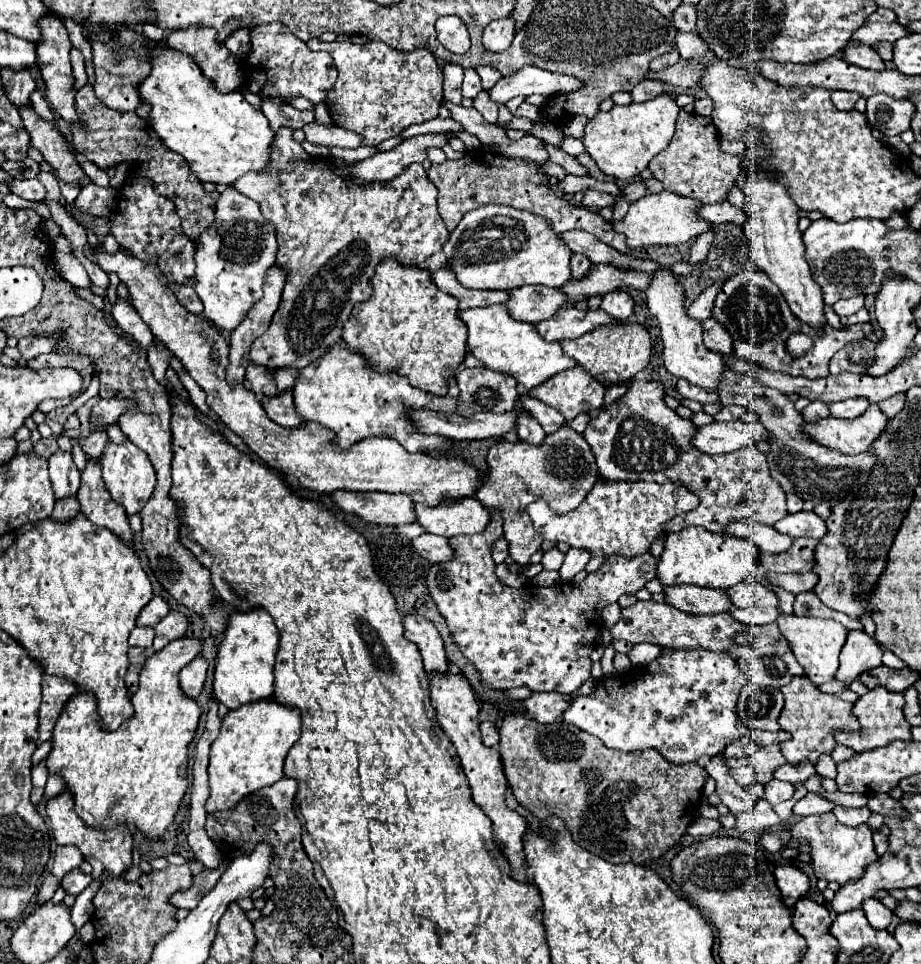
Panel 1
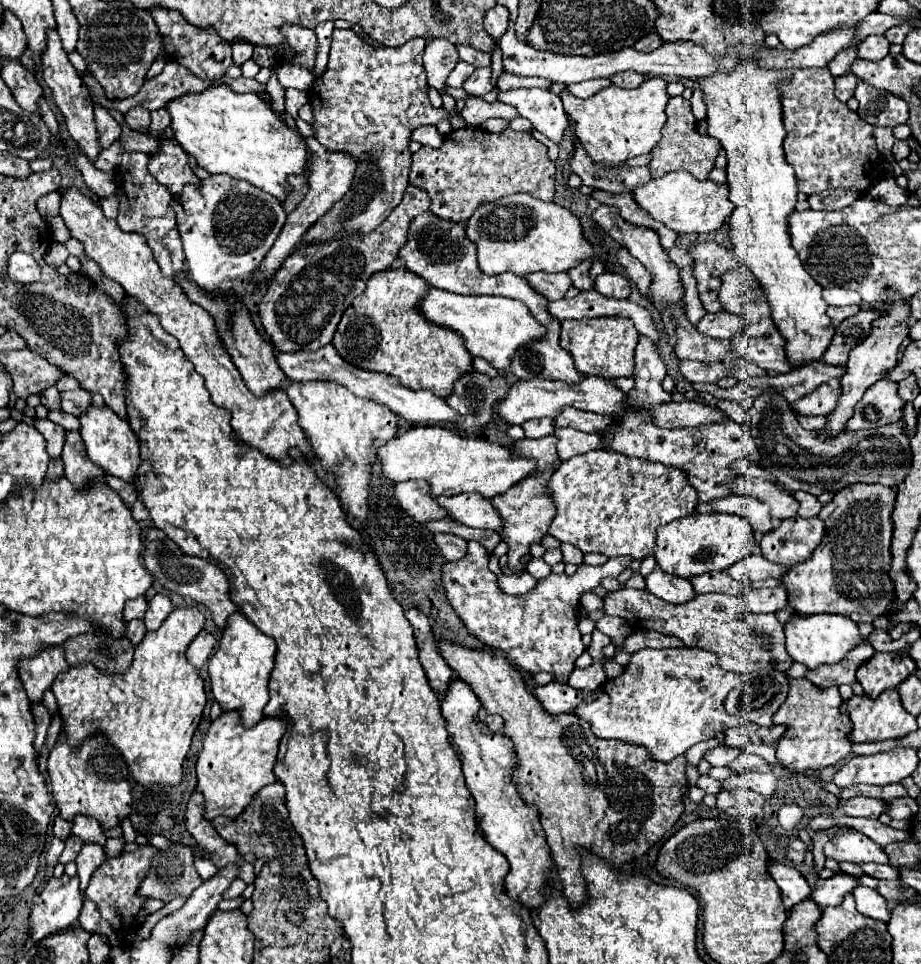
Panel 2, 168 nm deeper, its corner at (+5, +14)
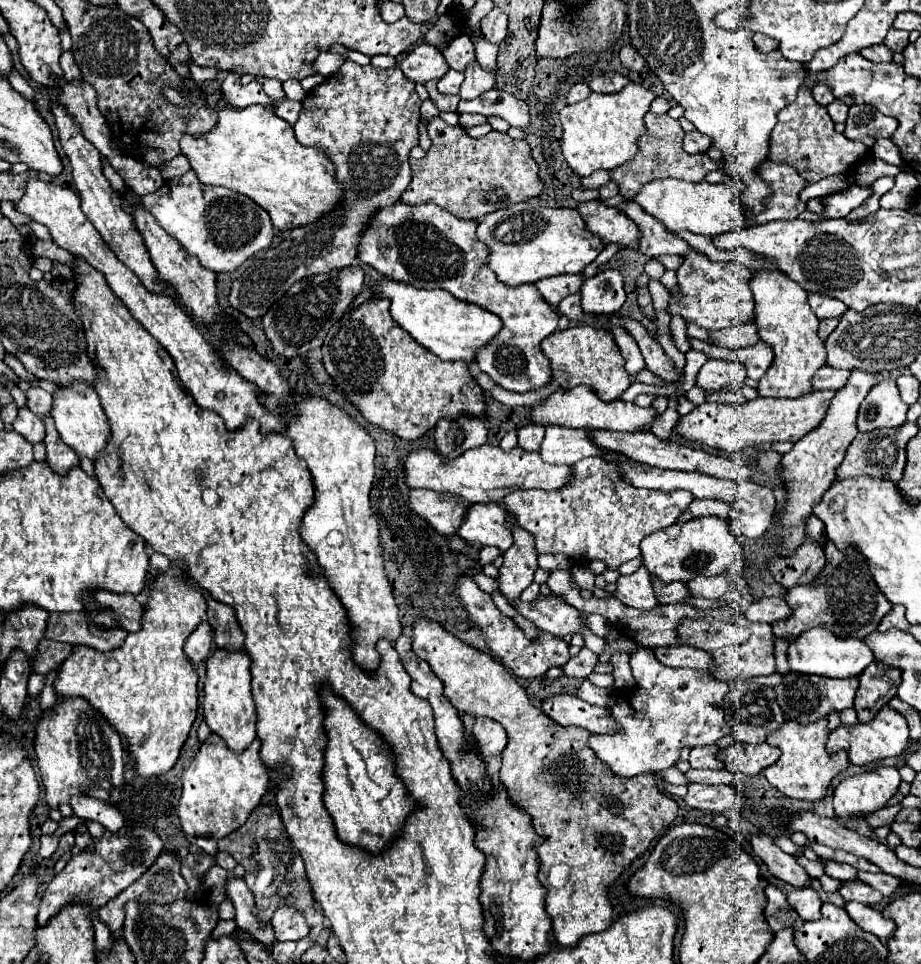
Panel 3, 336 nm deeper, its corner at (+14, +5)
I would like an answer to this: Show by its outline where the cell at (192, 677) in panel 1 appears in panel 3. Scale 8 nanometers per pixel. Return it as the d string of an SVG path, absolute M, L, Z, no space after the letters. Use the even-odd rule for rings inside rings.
M202 621L194 633L186 639L186 645L184 645L184 651L186 655L190 657L190 661L194 665L198 665L200 661L204 661L208 655L210 655L210 647L212 647L212 629L208 625L208 621Z

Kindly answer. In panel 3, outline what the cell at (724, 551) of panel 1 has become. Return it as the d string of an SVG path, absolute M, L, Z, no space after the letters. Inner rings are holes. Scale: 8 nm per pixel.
M698 517L686 523L674 523L658 533L648 535L640 543L640 549L642 549L644 567L648 569L648 573L666 583L670 581L686 583L698 575L704 575L704 577L720 575L742 553L740 543L736 541L734 533L730 533L730 521L718 519L718 517Z

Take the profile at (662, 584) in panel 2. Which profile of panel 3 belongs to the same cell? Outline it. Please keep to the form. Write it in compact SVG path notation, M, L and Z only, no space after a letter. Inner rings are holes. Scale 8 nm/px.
M640 567L636 573L628 575L628 577L618 577L616 581L616 591L612 593L618 601L622 601L628 607L634 609L654 609L656 597L654 597L654 589L652 589L652 581L650 581L650 573Z

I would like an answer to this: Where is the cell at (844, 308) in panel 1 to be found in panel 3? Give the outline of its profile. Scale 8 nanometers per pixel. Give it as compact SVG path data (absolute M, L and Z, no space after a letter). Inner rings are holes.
M808 293L808 305L816 313L818 319L828 319L828 317L842 317L842 313L848 309L842 301L828 297L824 293Z

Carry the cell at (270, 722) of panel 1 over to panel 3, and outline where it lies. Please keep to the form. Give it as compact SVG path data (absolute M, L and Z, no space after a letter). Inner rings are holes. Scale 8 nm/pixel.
M212 733L184 771L178 819L188 841L208 855L218 853L218 841L236 831L238 825L244 825L250 813L258 807L262 793L266 793L266 777L270 777L270 773L260 759L260 745L262 743L254 739L246 751L232 753L228 745Z

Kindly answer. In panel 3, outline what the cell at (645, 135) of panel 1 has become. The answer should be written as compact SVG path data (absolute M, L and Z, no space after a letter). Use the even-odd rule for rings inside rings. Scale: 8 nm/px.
M628 83L620 93L602 95L590 93L584 101L574 105L566 105L560 111L562 121L562 153L570 169L578 177L588 177L594 171L610 171L622 163L626 163L636 153L636 141L642 135L644 115L654 101L654 93L644 89L638 83Z

